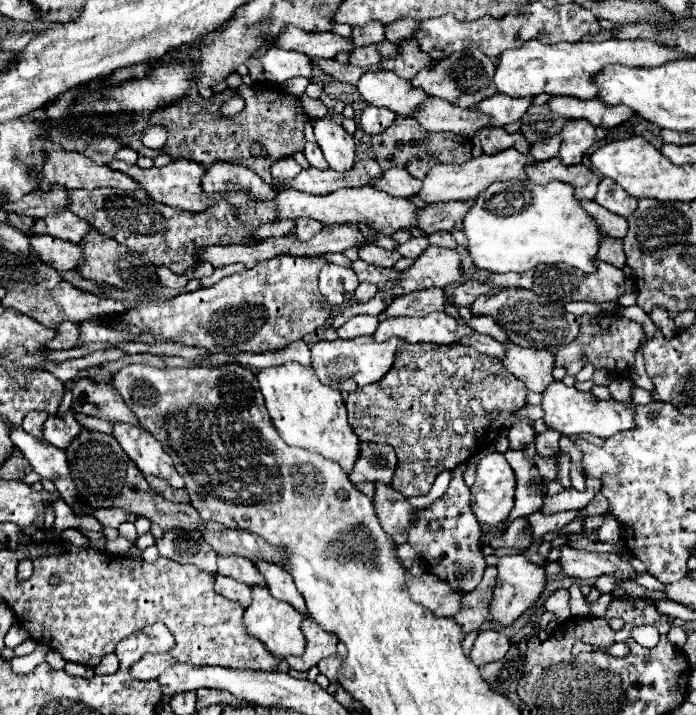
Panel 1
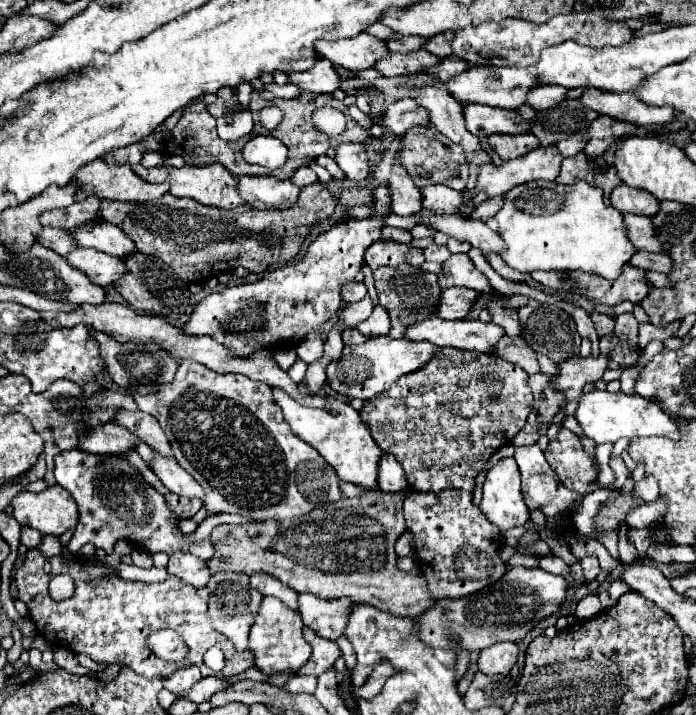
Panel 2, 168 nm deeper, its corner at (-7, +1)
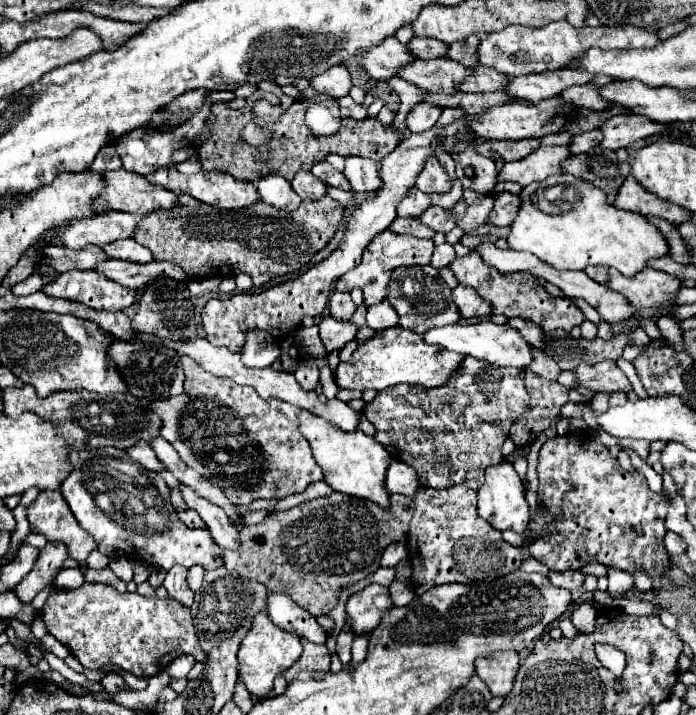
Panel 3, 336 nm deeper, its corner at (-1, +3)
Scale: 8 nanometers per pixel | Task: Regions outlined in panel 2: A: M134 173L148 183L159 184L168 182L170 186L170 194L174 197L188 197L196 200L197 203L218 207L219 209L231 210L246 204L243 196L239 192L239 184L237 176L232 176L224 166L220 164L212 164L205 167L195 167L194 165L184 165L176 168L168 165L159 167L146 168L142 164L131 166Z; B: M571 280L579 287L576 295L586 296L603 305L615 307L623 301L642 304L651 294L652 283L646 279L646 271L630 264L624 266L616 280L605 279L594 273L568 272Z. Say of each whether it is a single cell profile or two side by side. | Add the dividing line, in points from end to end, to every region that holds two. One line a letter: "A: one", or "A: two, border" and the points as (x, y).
A: one
B: one

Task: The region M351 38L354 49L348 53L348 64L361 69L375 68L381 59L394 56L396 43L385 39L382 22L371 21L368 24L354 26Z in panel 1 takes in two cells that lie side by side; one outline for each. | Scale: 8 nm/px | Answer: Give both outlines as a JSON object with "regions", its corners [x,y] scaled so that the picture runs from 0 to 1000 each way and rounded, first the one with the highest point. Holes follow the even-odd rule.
{"regions":[[[[533,29],[522,35],[522,38],[509,36],[506,42],[504,53],[509,66],[543,62],[543,59],[549,59],[553,55],[552,35],[549,31]]],[[[550,55],[543,62],[509,66],[507,71],[500,74],[500,90],[523,98],[539,95],[547,88],[547,83],[566,78],[569,73],[569,60]]]]}

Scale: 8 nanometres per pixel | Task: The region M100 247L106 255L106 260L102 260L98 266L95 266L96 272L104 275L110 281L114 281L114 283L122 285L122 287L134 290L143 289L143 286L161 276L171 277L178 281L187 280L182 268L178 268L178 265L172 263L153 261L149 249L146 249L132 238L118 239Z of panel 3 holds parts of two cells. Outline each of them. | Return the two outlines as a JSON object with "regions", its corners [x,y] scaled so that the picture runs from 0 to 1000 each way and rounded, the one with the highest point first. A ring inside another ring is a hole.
{"regions":[[[[190,333],[170,334],[144,345],[152,361],[193,368],[214,368],[214,365],[220,365],[218,354],[216,354],[214,348],[210,348],[210,345],[205,345]]],[[[152,361],[136,372],[139,382],[149,385],[158,393],[175,401],[200,406],[227,387],[246,387],[251,392],[269,392],[261,375],[247,368],[214,365],[214,368],[193,368],[172,362]]]]}

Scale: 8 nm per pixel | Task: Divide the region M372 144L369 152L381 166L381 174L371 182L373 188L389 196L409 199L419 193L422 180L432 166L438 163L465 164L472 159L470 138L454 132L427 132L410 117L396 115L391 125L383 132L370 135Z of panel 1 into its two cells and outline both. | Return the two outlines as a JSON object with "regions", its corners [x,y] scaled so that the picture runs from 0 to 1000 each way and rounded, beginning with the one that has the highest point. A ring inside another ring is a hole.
{"regions":[[[[569,161],[562,175],[550,185],[532,189],[534,201],[530,213],[537,217],[549,238],[565,234],[583,235],[591,246],[601,252],[609,252],[621,232],[629,228],[668,229],[678,222],[675,193],[652,185],[614,185],[605,175],[589,164]]],[[[565,234],[549,238],[545,248],[533,255],[536,263],[559,271],[559,274],[588,278],[602,270],[606,252],[591,246],[579,234]]]]}

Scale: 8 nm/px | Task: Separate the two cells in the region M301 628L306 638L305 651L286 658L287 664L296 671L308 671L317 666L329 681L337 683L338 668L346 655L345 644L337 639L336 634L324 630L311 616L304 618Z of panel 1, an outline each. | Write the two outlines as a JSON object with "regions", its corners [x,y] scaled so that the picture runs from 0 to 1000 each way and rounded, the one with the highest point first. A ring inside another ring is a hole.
{"regions":[[[[443,860],[437,864],[432,878],[440,892],[438,910],[432,916],[415,917],[411,920],[411,926],[417,934],[422,934],[425,938],[443,938],[460,929],[460,923],[477,917],[489,895],[484,894],[483,887],[466,881]]],[[[487,897],[484,899],[483,910],[477,915],[477,917],[471,917],[471,920],[466,920],[460,923],[460,929],[455,930],[458,940],[461,943],[467,943],[473,952],[486,954],[486,934],[490,930],[490,926],[496,920],[497,916],[497,905],[493,898]]]]}

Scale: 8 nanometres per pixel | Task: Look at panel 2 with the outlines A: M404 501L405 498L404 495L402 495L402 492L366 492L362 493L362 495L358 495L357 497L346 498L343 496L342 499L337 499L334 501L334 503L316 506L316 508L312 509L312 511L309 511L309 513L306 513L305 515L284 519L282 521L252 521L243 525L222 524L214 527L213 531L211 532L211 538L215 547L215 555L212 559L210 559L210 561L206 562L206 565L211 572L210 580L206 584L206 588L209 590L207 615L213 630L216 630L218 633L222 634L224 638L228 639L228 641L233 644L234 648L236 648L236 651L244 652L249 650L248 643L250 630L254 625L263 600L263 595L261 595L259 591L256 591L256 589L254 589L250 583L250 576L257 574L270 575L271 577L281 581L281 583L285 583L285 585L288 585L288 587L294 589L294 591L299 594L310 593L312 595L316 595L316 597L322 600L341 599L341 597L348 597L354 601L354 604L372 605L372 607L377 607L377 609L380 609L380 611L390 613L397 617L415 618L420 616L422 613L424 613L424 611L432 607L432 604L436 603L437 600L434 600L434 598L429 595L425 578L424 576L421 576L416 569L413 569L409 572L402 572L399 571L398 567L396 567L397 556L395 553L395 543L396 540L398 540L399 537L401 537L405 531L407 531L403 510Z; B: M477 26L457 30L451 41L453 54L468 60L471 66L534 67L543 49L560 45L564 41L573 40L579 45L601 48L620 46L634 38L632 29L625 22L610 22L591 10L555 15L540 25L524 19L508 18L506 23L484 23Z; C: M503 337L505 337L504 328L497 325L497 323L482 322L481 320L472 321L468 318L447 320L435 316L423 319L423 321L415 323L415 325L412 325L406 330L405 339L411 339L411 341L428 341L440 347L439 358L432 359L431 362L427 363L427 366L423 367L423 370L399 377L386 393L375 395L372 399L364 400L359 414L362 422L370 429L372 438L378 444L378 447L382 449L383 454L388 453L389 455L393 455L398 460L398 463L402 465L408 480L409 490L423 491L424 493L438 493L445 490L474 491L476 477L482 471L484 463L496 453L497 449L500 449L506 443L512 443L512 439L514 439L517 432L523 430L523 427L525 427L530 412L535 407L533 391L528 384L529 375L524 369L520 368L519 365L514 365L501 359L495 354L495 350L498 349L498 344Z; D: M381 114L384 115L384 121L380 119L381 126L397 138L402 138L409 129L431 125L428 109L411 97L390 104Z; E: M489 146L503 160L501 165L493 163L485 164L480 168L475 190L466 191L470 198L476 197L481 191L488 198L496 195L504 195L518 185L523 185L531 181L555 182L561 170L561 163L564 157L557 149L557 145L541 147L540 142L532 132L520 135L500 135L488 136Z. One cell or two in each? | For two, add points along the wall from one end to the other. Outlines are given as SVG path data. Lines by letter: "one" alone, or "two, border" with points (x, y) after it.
A: two, border (211, 574), (220, 570), (235, 570), (244, 572), (249, 576)
B: one
C: two, border (441, 348), (446, 346), (459, 350), (475, 350), (485, 354), (494, 354)
D: one
E: two, border (539, 146), (522, 156), (503, 161)

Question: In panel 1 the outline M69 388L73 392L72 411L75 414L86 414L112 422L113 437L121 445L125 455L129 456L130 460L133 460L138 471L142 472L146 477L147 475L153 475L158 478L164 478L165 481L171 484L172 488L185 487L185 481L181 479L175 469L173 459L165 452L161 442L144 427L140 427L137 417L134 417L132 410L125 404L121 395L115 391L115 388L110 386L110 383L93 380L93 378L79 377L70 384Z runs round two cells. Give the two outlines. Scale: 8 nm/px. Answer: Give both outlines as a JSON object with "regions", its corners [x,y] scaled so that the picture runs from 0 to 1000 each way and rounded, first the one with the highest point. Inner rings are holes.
{"regions":[[[[114,527],[101,537],[105,548],[103,575],[157,590],[180,589],[201,596],[197,583],[158,536]]],[[[161,589],[162,611],[180,636],[191,643],[198,659],[207,666],[220,664],[236,669],[247,683],[264,683],[266,673],[251,656],[249,642],[243,639],[231,618],[207,597],[180,589]]]]}

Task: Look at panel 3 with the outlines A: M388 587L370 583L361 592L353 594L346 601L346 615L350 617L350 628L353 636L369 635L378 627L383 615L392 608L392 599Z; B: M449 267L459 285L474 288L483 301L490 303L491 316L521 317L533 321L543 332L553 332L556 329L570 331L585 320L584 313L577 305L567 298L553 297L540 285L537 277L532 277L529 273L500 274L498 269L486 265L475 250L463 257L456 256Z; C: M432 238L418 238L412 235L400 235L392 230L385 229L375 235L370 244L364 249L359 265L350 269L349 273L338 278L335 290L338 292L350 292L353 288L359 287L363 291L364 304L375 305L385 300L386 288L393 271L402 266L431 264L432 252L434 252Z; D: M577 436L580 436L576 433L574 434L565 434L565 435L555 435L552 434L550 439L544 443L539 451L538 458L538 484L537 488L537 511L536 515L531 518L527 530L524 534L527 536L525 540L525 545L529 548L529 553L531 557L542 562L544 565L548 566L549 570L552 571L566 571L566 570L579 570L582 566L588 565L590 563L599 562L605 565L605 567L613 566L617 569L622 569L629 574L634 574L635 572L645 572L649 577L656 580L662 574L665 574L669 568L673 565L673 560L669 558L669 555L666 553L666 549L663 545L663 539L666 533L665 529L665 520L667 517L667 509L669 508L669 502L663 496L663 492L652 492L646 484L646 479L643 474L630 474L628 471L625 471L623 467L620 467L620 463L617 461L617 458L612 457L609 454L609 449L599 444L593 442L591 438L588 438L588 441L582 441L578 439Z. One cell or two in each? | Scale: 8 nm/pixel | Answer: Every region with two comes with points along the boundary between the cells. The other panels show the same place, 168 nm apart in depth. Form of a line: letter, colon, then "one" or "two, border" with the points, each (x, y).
A: one
B: one
C: one
D: one

